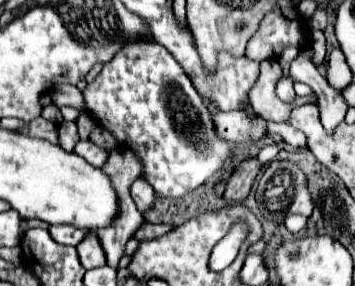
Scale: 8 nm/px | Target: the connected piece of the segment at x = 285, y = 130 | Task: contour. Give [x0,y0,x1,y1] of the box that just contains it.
[266,122,306,147]

